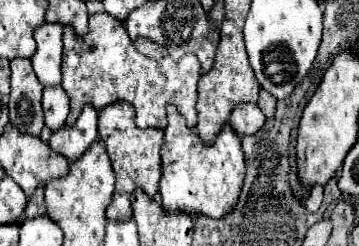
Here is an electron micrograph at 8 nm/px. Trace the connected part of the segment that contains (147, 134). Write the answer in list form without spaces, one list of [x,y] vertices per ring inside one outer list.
[[[118,101],[116,105],[108,105],[98,113],[98,139],[106,145],[106,151],[112,161],[112,169],[116,175],[116,191],[110,207],[106,209],[106,217],[112,221],[130,217],[130,197],[136,189],[148,193],[150,199],[158,193],[160,181],[160,145],[164,141],[164,133],[160,129],[136,129],[132,107]]]

